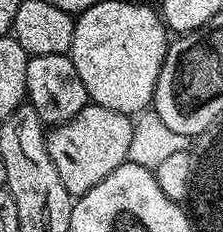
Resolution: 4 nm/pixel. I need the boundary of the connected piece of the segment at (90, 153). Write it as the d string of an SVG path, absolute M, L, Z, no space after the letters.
M89 104L82 108L82 112L78 112L78 116L47 131L50 160L54 160L54 168L58 168L62 184L66 184L72 195L90 192L94 184L106 180L106 176L110 176L114 168L128 161L132 124L133 119L127 114Z

